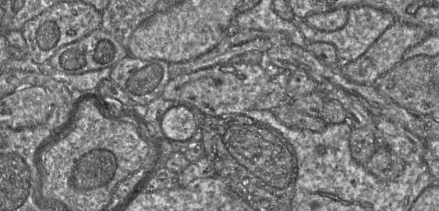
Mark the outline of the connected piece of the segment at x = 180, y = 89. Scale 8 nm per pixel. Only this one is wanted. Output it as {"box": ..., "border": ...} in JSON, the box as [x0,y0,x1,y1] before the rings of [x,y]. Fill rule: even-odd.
{"box":[161,61,271,116],"border":[[[228,61],[171,78],[165,85],[161,97],[167,100],[188,102],[208,116],[242,114],[246,110],[254,109],[258,96],[271,78],[270,64]]]}

